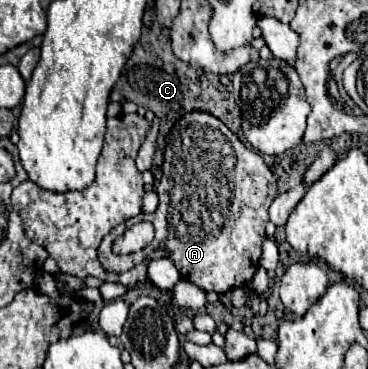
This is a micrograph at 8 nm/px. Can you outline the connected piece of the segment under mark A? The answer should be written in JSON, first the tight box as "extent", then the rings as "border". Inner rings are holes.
{"extent":[98,110,276,294],"border":[[[192,110],[186,112],[170,130],[166,136],[166,148],[164,148],[164,164],[162,164],[162,178],[156,186],[158,192],[158,208],[152,214],[138,214],[120,226],[116,226],[108,236],[104,236],[98,256],[102,262],[102,268],[108,272],[126,272],[138,266],[150,252],[164,248],[168,252],[168,258],[174,262],[178,268],[180,276],[184,280],[190,280],[204,292],[216,292],[216,294],[226,294],[236,286],[246,286],[250,284],[258,260],[262,254],[262,242],[266,240],[266,224],[268,224],[268,208],[272,200],[276,198],[276,176],[272,170],[266,166],[262,156],[254,150],[248,150],[234,132],[228,130],[228,126],[214,118],[212,114],[206,114],[202,110]],[[138,222],[152,222],[156,228],[156,236],[152,244],[148,244],[144,250],[134,252],[134,254],[114,254],[112,244],[116,238],[124,234],[124,230],[132,228]]]}

